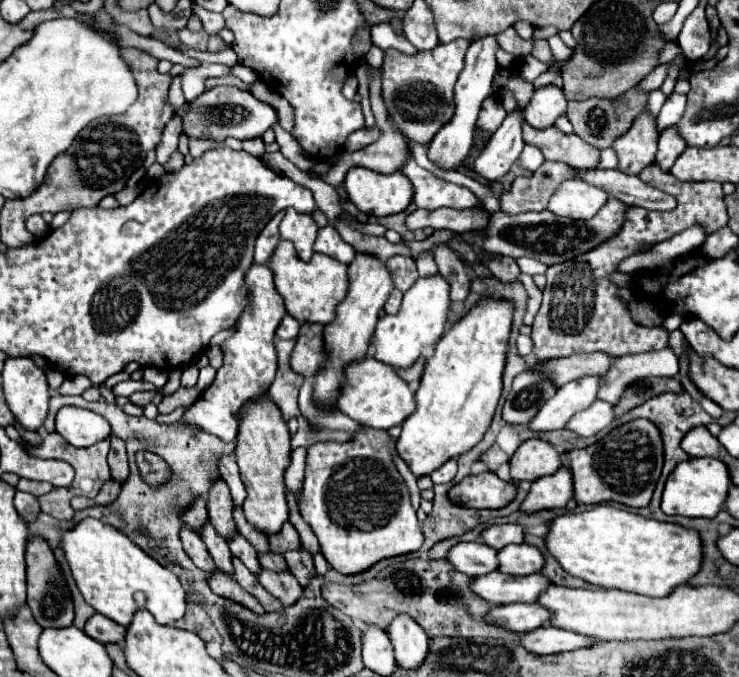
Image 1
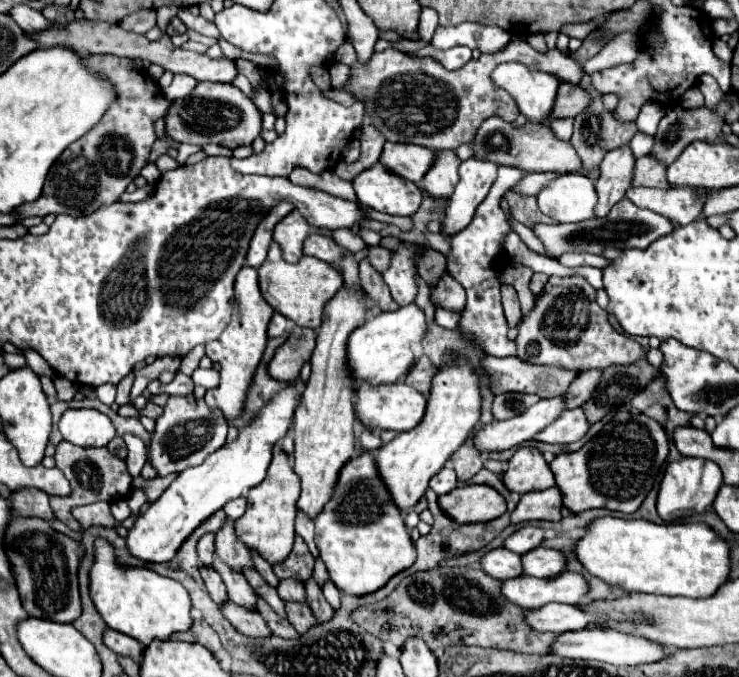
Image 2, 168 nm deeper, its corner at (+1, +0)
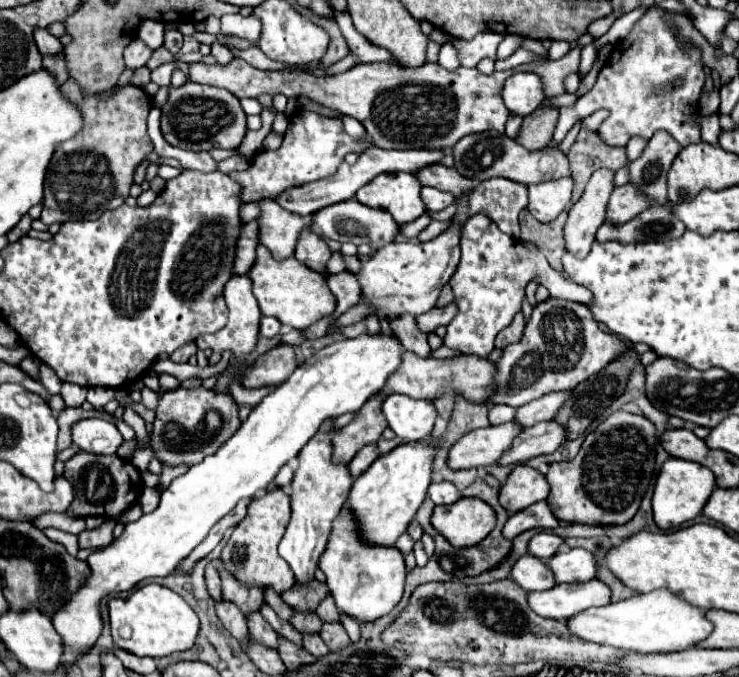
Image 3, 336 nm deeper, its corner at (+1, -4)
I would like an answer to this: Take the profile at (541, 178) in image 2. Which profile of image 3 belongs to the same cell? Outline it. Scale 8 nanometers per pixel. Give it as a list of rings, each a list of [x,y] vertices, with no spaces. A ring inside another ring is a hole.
[[[488,179],[474,187],[470,193],[470,217],[484,213],[500,231],[510,237],[520,237],[518,213],[526,207],[528,191],[524,185],[510,179]]]

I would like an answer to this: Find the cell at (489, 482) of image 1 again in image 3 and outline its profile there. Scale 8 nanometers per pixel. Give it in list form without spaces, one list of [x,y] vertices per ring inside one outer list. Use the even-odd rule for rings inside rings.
[[[462,497],[452,505],[434,507],[430,523],[454,547],[474,547],[494,529],[496,515],[488,503]]]

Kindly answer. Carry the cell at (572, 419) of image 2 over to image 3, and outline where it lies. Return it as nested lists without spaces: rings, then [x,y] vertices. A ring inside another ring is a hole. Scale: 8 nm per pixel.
[[[544,421],[528,427],[514,439],[514,443],[506,449],[506,455],[498,459],[496,465],[522,465],[534,457],[554,453],[562,443],[566,443],[566,431],[556,421]]]

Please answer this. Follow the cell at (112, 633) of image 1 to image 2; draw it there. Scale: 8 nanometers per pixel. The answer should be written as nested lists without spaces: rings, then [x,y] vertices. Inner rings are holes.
[[[106,629],[102,639],[104,639],[104,645],[108,649],[112,649],[116,655],[128,655],[128,657],[136,657],[136,659],[140,659],[140,655],[142,655],[142,643],[138,643],[136,639],[130,639],[128,635]]]

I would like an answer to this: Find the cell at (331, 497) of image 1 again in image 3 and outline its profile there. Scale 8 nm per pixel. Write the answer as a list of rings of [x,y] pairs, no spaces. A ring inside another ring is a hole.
[[[346,507],[332,525],[328,547],[320,557],[320,569],[326,575],[326,585],[336,607],[356,621],[372,623],[388,615],[400,603],[404,593],[406,567],[402,553],[396,547],[366,547],[354,517]]]

